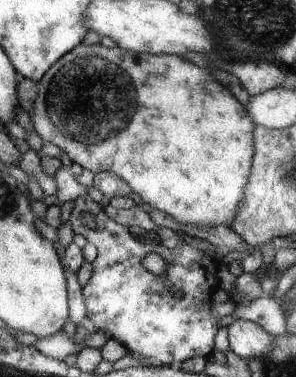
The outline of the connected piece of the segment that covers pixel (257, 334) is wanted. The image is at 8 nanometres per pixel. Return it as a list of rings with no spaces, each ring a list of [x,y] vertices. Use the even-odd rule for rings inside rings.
[[[237,319],[227,328],[229,349],[246,361],[275,349],[275,337],[257,323]]]

